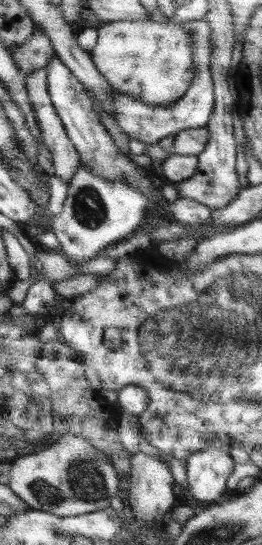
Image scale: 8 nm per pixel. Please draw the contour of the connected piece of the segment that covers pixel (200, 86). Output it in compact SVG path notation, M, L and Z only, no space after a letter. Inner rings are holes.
M206 16L200 20L181 22L181 24L186 33L192 36L194 42L195 77L185 96L177 100L175 104L169 104L165 108L153 108L149 104L133 100L131 96L125 96L125 94L113 89L113 109L115 111L111 114L112 118L131 141L137 140L145 143L145 145L156 144L161 139L169 135L176 135L185 129L205 127L211 120L211 113L215 108L215 96L213 93L213 77L211 77L210 28Z

